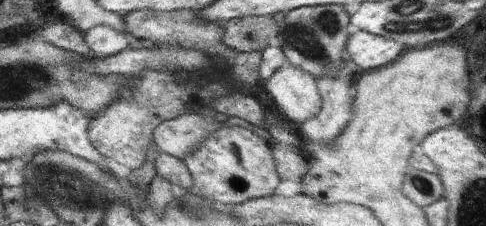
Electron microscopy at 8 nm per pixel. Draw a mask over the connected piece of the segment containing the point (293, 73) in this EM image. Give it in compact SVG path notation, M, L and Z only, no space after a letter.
M287 61L264 84L278 113L298 128L320 109L321 97L315 77Z

